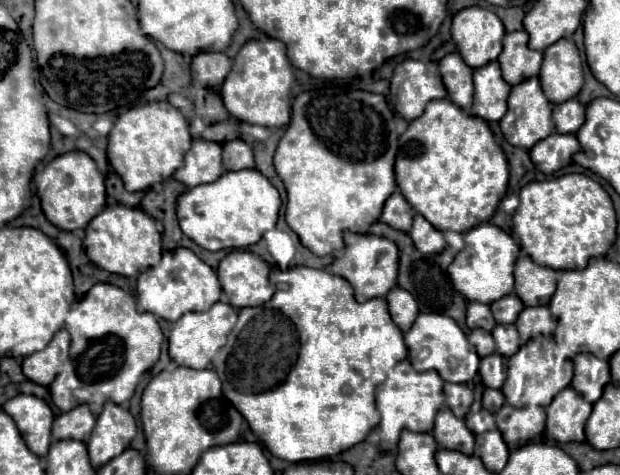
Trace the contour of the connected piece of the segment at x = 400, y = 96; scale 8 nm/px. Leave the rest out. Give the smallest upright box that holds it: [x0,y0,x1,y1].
[390,60,446,122]

